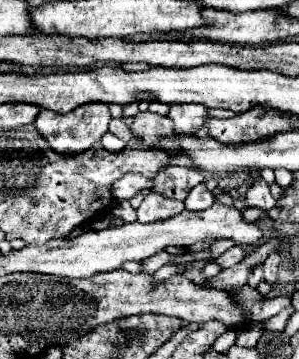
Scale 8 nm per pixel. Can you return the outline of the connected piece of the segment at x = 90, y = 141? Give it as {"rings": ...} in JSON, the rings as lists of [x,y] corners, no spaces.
{"rings":[[[85,103],[83,107],[77,107],[65,115],[41,109],[41,113],[35,119],[35,127],[47,139],[47,143],[53,151],[73,155],[73,153],[81,153],[81,151],[91,149],[101,139],[101,135],[107,131],[109,121],[111,121],[111,113],[109,113],[107,103]]]}

